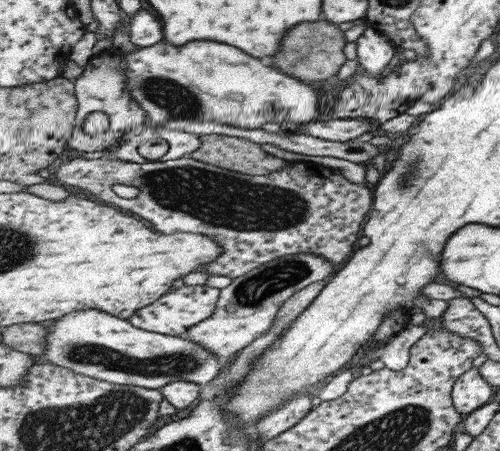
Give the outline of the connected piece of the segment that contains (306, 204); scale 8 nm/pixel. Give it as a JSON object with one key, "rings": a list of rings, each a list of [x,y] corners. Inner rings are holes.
{"rings":[[[184,156],[175,160],[169,159],[167,162],[158,159],[156,161],[145,163],[132,163],[117,159],[109,159],[109,157],[98,159],[74,158],[65,164],[56,164],[52,168],[52,172],[54,181],[60,185],[75,185],[97,195],[97,197],[104,202],[121,207],[122,210],[128,210],[132,214],[139,215],[140,217],[146,217],[146,219],[150,219],[150,223],[154,225],[154,229],[158,229],[158,231],[162,231],[162,233],[166,233],[166,235],[190,233],[202,234],[212,238],[214,242],[220,243],[220,246],[224,248],[224,253],[222,253],[216,261],[204,264],[204,269],[202,270],[212,276],[223,275],[231,278],[242,277],[242,275],[248,274],[249,271],[256,269],[256,267],[268,265],[270,262],[274,261],[274,259],[286,257],[286,255],[306,255],[306,253],[310,253],[310,255],[320,255],[322,259],[328,259],[328,261],[334,264],[338,264],[344,260],[349,261],[358,250],[360,231],[362,231],[362,227],[365,227],[364,221],[366,221],[368,213],[372,211],[372,203],[374,203],[372,191],[370,191],[364,183],[350,183],[346,177],[338,174],[338,172],[323,167],[322,165],[312,165],[309,162],[304,163],[303,166],[299,164],[290,164],[289,166],[283,167],[282,169],[268,175],[248,175],[237,171],[230,171],[229,168],[216,167],[214,164],[204,163],[202,160],[197,160],[189,156]],[[118,183],[137,187],[140,190],[138,196],[132,199],[118,197],[118,195],[112,191],[112,187],[118,185]]]}

